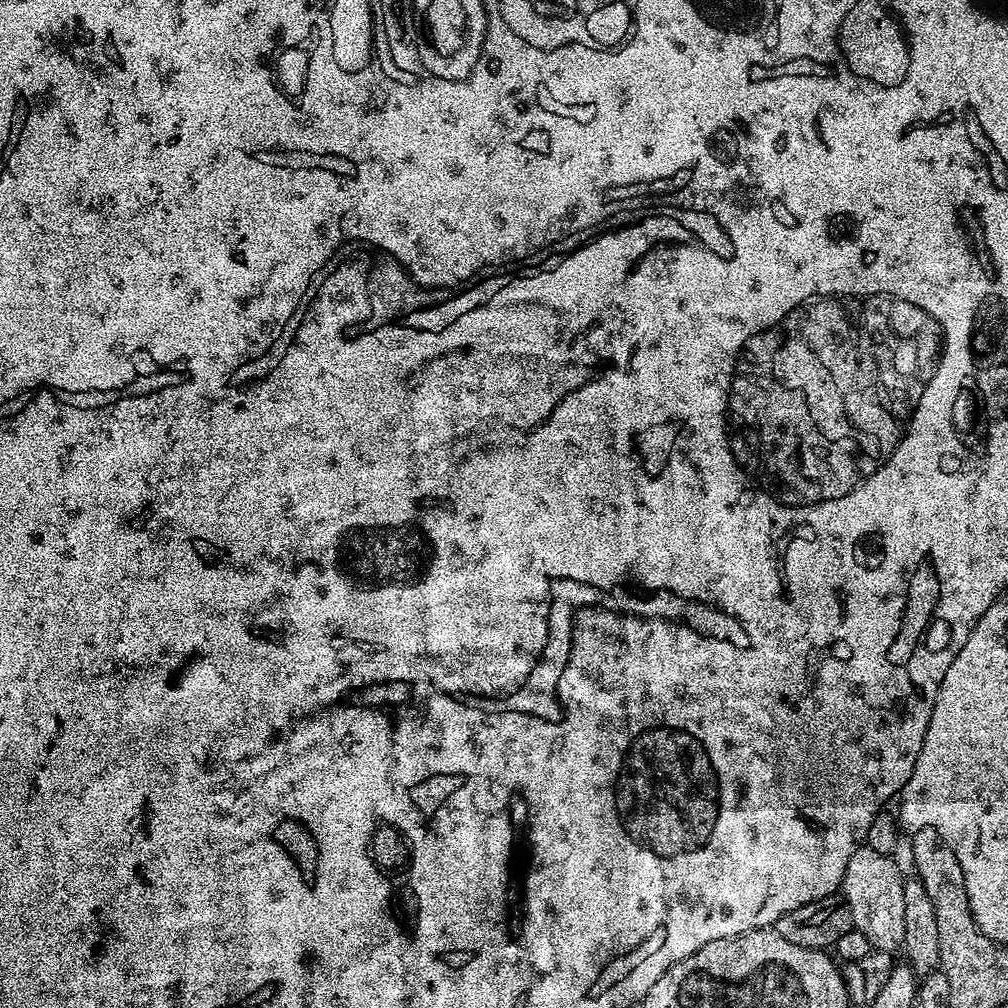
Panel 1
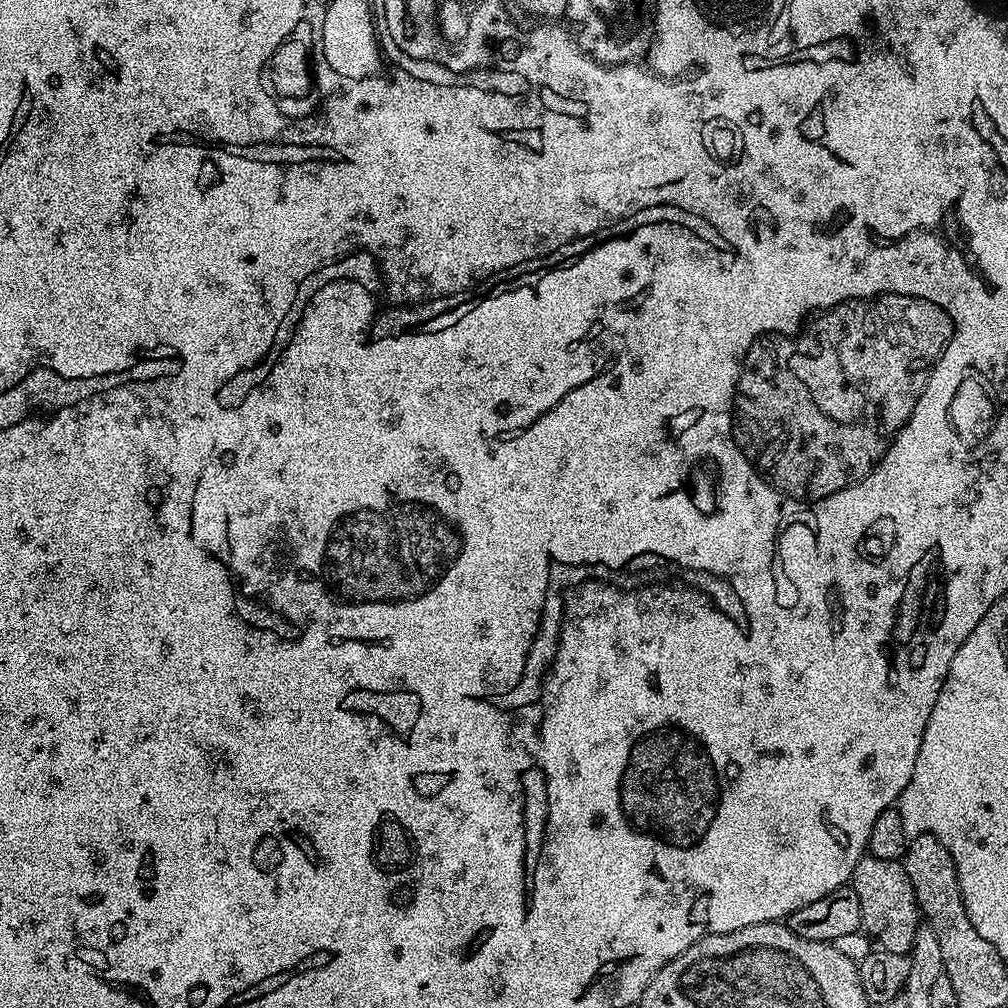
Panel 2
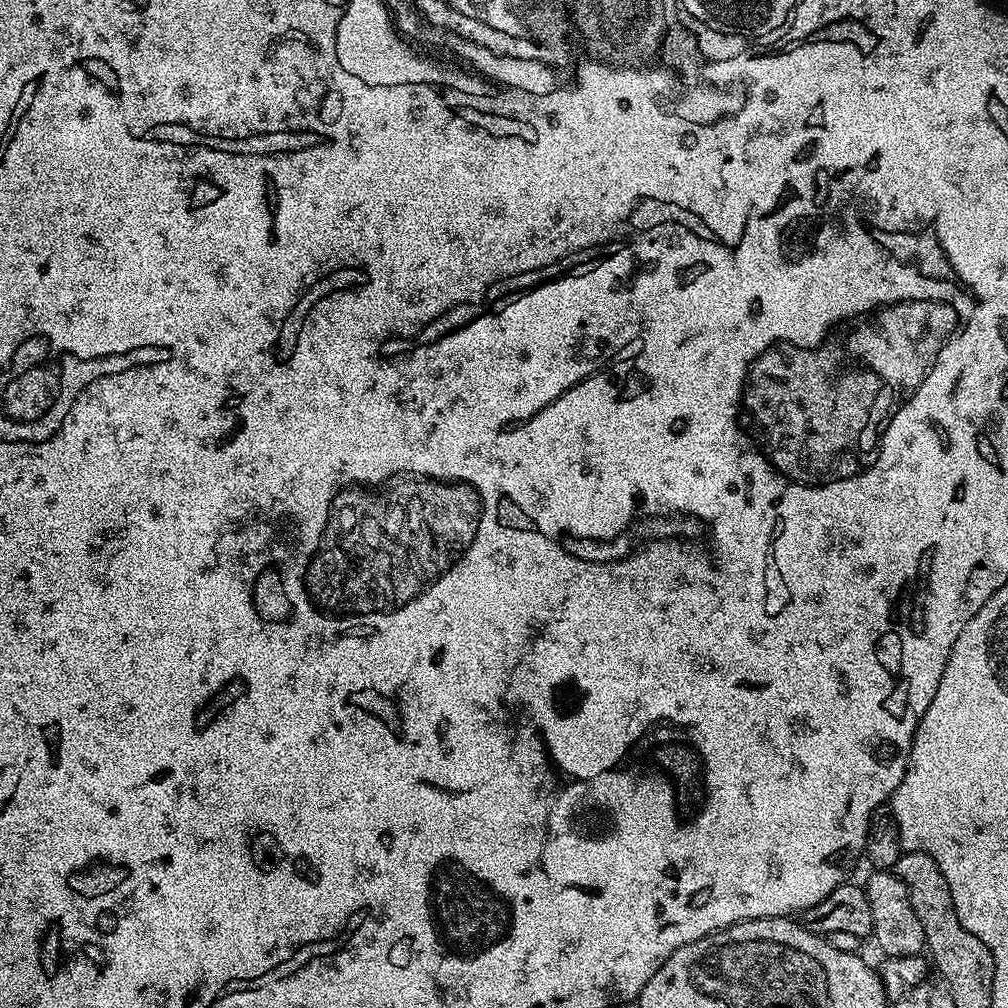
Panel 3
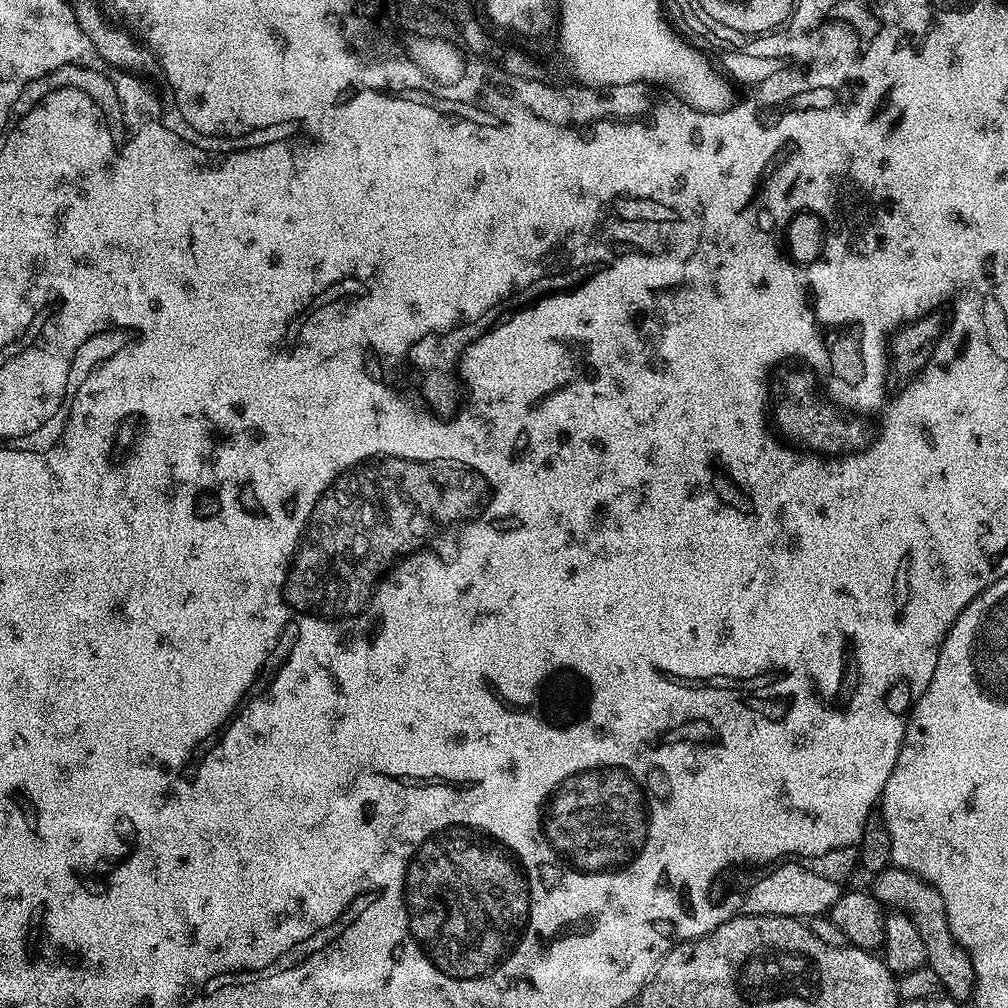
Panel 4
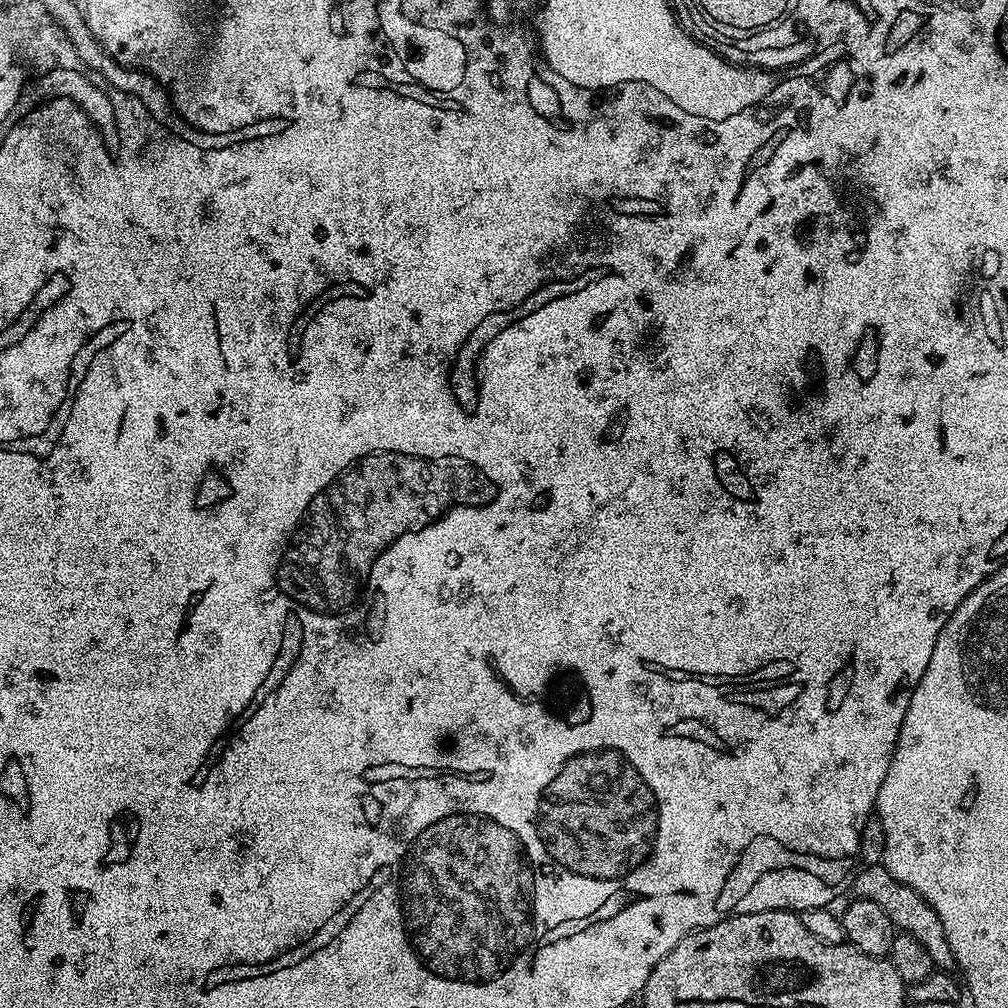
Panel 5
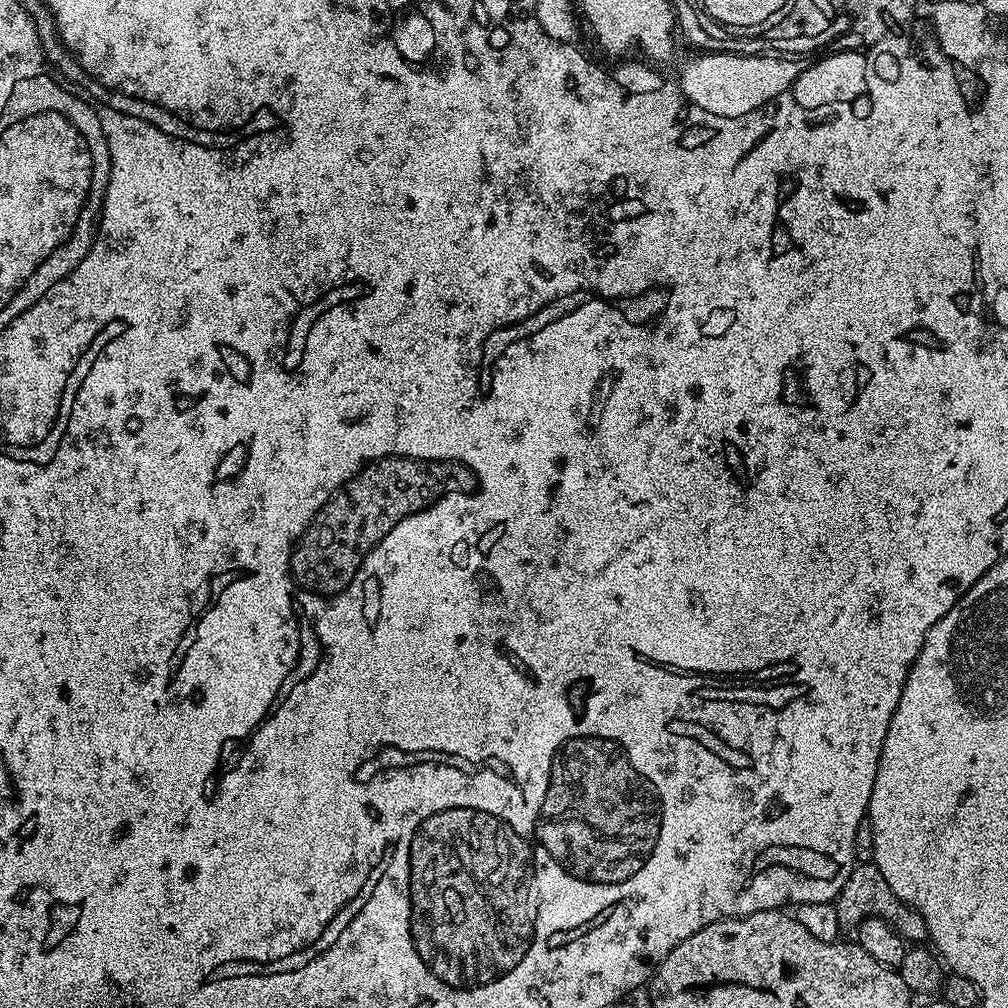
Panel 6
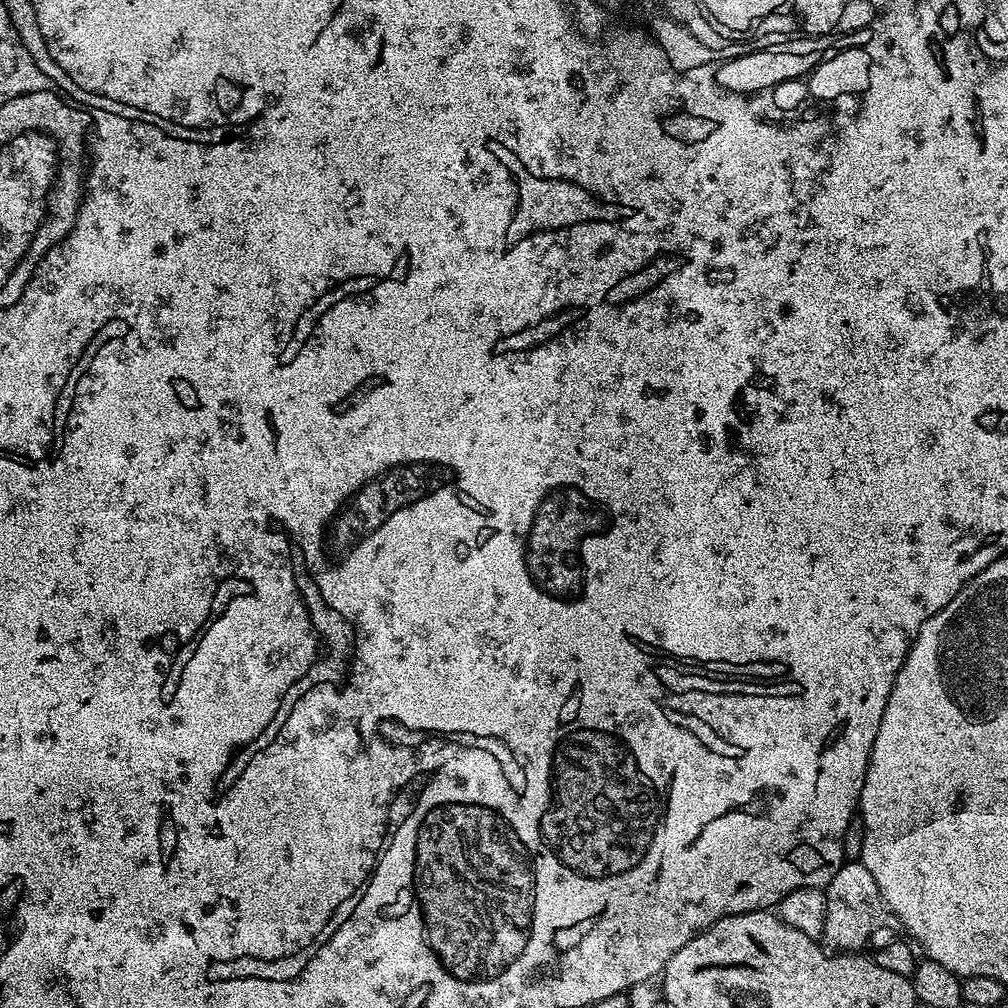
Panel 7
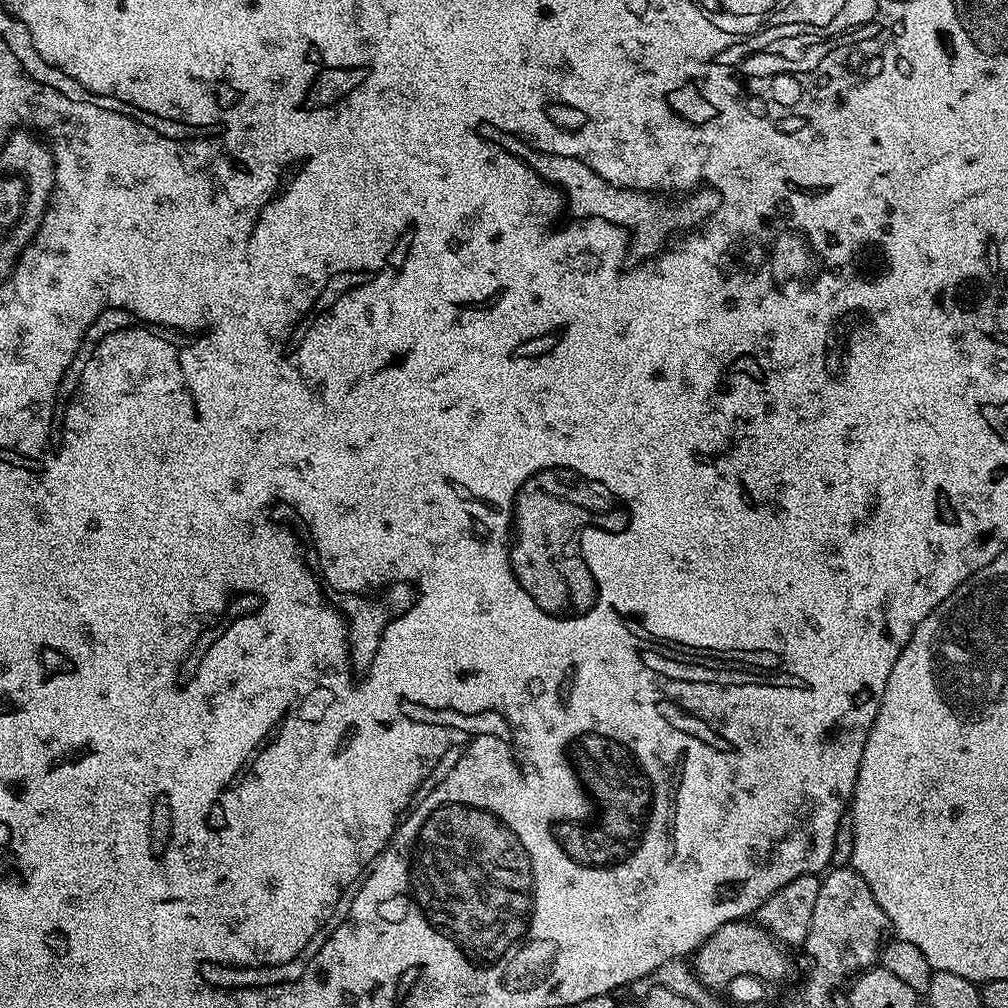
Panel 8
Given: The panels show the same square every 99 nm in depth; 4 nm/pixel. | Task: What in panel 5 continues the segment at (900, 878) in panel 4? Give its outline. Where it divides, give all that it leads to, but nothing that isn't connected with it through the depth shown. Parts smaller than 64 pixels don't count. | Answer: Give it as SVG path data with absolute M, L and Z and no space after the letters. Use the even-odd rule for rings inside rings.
M882 866L861 867L854 876L854 892L859 899L877 904L885 912L886 918L890 918L892 925L903 935L918 938L918 942L926 946L926 954L930 954L937 969L952 970L957 967L958 958L950 950L950 942L946 942L946 930L942 930L938 914L934 914L934 910L924 901L922 894L898 882L898 878L891 876Z

